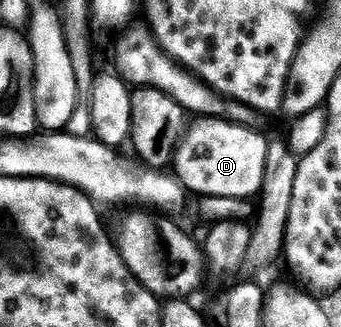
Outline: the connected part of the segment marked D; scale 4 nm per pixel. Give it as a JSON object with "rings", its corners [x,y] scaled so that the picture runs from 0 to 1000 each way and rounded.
{"rings":[[[589,358],[584,367],[566,370],[575,373],[548,388],[540,404],[540,419],[528,425],[528,443],[516,450],[516,477],[510,486],[510,532],[513,541],[525,544],[531,563],[540,566],[543,584],[560,587],[563,581],[584,599],[598,606],[642,606],[648,612],[666,612],[666,606],[739,606],[748,609],[754,596],[765,590],[771,575],[771,544],[774,529],[780,526],[783,502],[783,459],[789,453],[792,434],[789,425],[774,425],[757,401],[739,398],[751,391],[730,391],[716,379],[695,379],[689,373],[660,373],[654,361],[604,361]]]}

